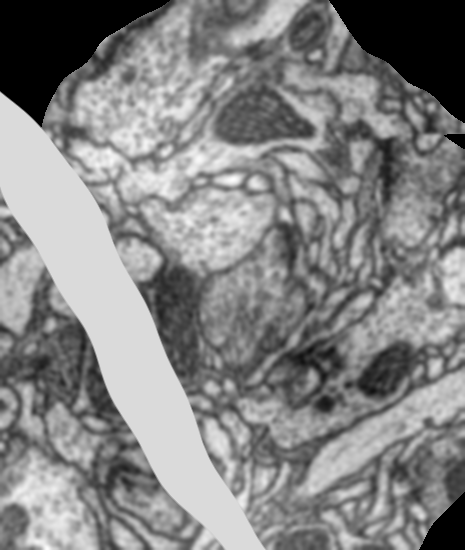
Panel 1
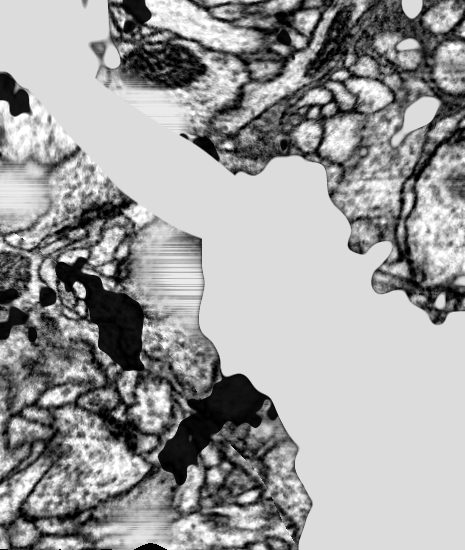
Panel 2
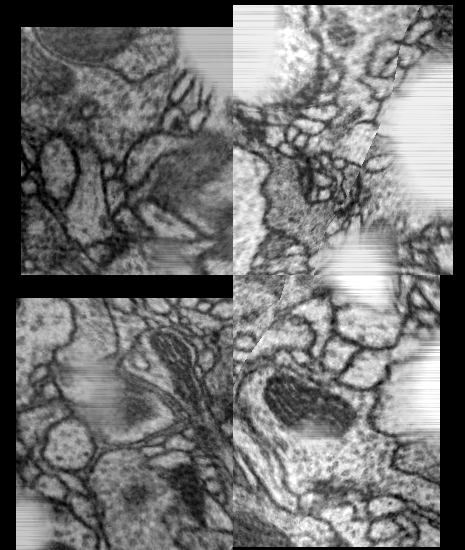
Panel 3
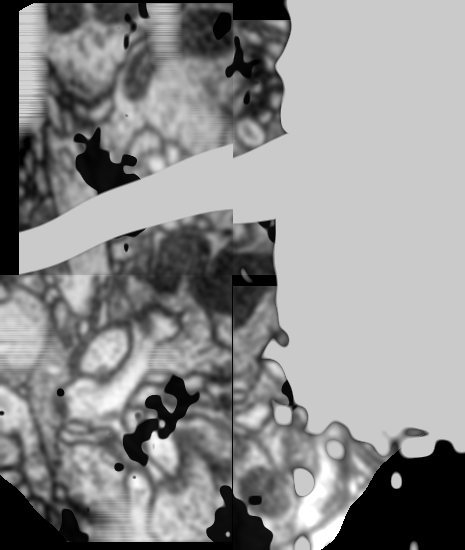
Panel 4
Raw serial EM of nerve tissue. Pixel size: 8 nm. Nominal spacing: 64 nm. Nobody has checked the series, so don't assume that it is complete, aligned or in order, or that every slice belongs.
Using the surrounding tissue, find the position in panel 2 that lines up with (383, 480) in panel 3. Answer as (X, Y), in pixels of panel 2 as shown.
(69, 216)

